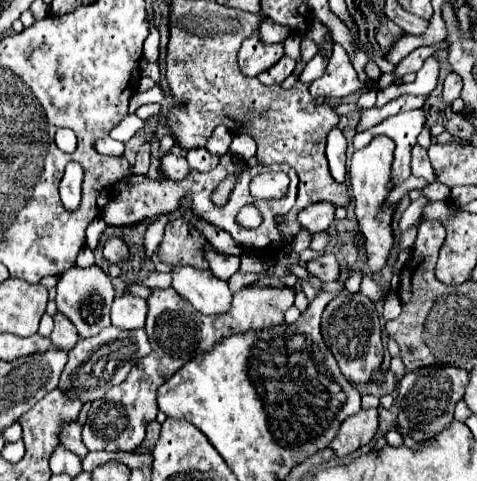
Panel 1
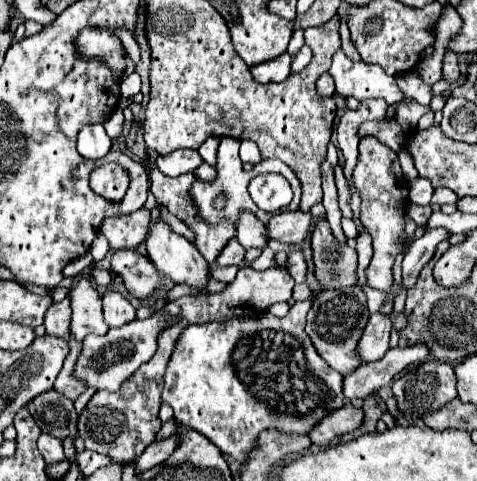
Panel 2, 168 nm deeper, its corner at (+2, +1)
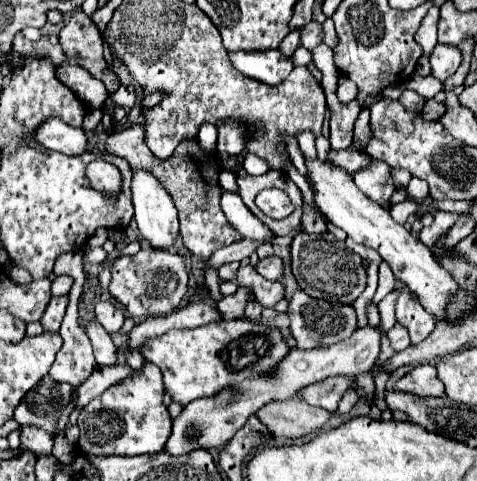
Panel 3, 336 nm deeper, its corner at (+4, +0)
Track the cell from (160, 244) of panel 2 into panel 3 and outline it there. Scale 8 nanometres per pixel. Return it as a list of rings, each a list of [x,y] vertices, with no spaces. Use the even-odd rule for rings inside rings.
[[[133,170],[133,206],[135,206],[135,222],[139,226],[141,236],[151,244],[155,250],[167,250],[177,242],[179,236],[179,220],[177,220],[177,208],[167,194],[167,190],[157,182],[157,178],[145,170]]]

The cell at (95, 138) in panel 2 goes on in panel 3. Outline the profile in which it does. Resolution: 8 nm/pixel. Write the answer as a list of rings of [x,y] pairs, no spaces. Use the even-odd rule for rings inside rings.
[[[59,118],[47,120],[43,126],[39,126],[39,132],[35,132],[37,144],[63,152],[67,156],[79,156],[87,152],[89,136],[83,128],[71,128],[63,124]]]

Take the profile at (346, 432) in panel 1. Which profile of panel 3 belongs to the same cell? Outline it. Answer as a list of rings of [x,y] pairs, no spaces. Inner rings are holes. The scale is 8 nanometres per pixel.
[[[295,396],[291,400],[283,400],[283,402],[277,400],[277,402],[265,404],[257,412],[257,416],[263,420],[263,424],[267,424],[273,436],[301,438],[323,428],[333,414],[323,408],[309,406],[307,402]]]

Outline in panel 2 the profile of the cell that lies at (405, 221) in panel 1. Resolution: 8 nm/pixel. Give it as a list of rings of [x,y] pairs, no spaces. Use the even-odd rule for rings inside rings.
[[[417,177],[409,181],[409,199],[411,203],[431,203],[433,195],[433,185],[425,177]]]

